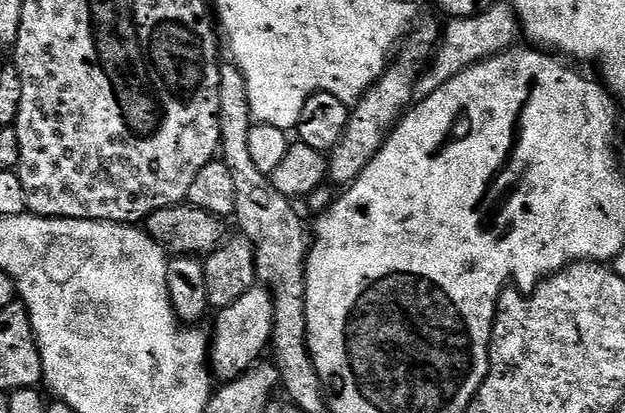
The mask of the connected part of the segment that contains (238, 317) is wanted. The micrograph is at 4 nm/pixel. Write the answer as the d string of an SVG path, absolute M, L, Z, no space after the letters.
M256 284L248 292L244 292L244 296L240 296L240 300L236 300L236 304L228 304L227 306L221 307L217 311L218 319L214 322L214 334L212 330L212 337L208 342L208 365L210 368L210 373L219 383L225 384L228 382L235 382L240 376L244 376L252 367L257 366L260 359L263 357L262 353L267 353L268 347L270 345L270 336L272 334L272 328L274 327L274 298L270 295L270 291L266 289L265 286L261 284Z

